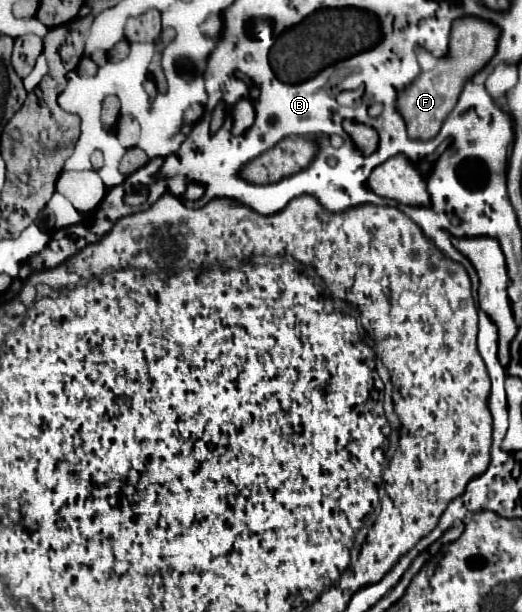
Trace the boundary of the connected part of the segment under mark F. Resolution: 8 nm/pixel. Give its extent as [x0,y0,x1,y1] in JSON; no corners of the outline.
[397,18,499,140]

